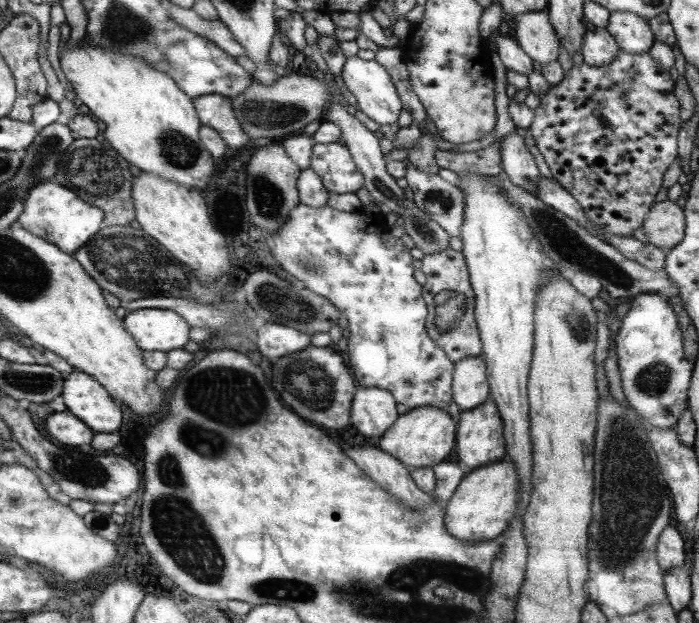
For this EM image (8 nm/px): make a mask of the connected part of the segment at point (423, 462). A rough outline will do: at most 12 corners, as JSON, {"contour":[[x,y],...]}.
{"contour":[[422,406],[379,439],[410,468],[432,468],[457,446],[456,419]]}

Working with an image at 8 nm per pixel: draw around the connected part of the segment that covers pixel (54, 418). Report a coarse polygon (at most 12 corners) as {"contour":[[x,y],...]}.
{"contour":[[68,409],[52,412],[45,427],[65,445],[92,440],[90,427]]}

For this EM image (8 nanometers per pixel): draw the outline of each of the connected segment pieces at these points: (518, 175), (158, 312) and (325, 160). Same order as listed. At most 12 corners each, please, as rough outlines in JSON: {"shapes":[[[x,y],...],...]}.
{"shapes":[[[526,139],[502,140],[502,170],[512,184],[536,195],[540,171]],[[173,310],[129,311],[125,330],[145,351],[184,348],[190,326]],[[342,142],[314,145],[310,168],[326,191],[356,192],[364,184]]]}

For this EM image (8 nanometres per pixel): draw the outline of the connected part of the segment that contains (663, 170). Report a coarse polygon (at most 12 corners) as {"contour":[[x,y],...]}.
{"contour":[[650,54],[583,63],[528,129],[606,233],[644,226],[680,102]]}

